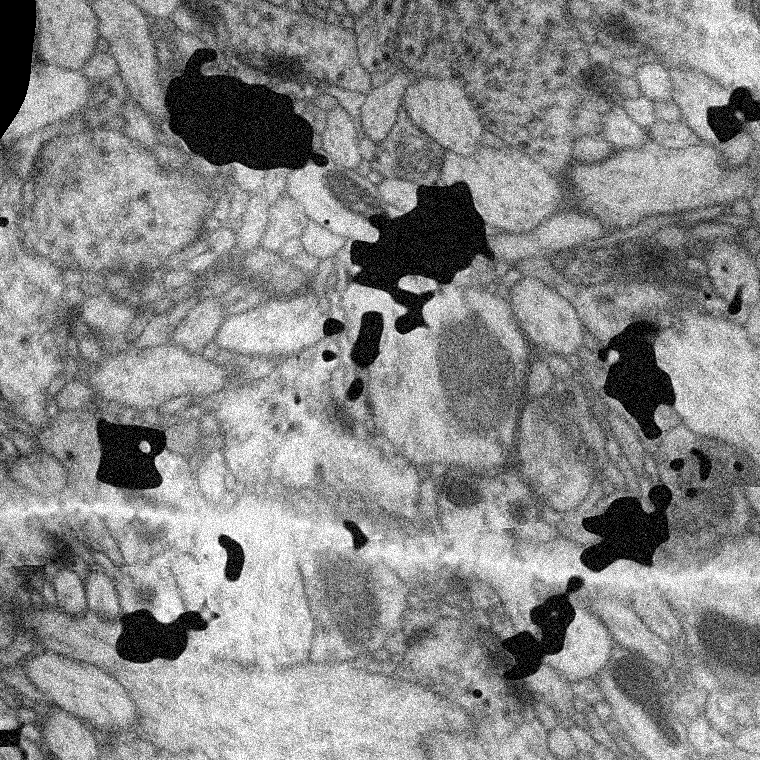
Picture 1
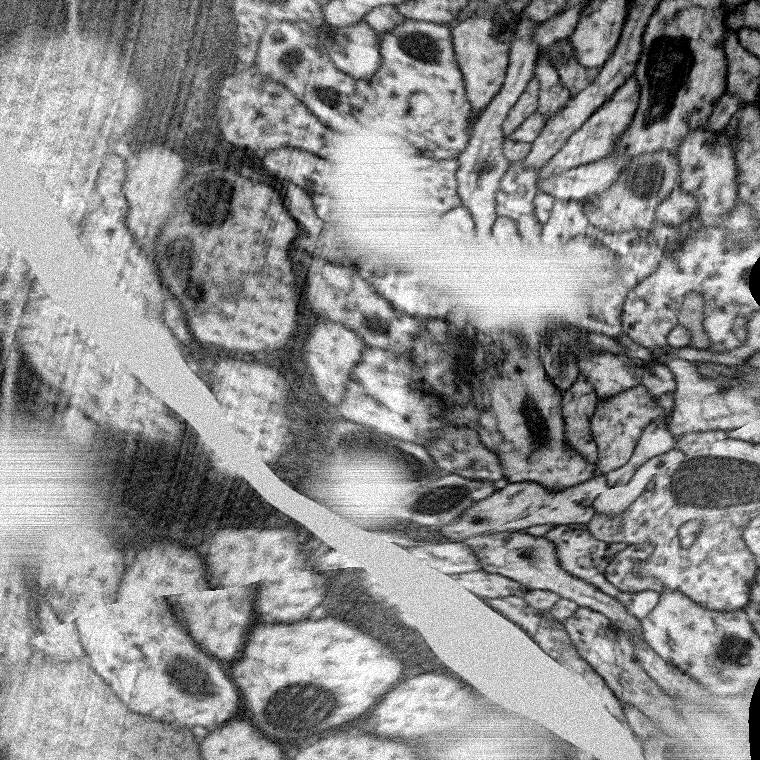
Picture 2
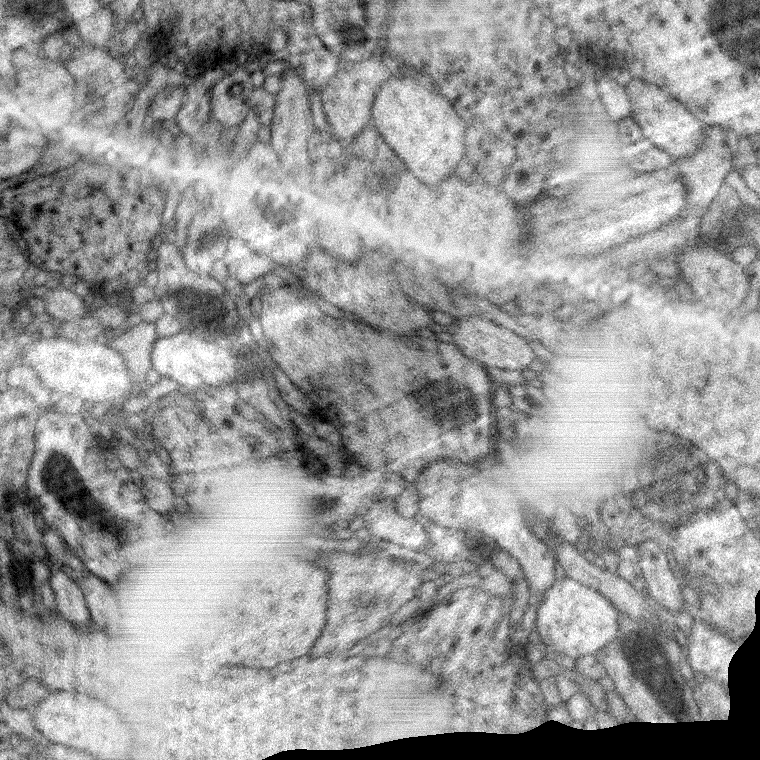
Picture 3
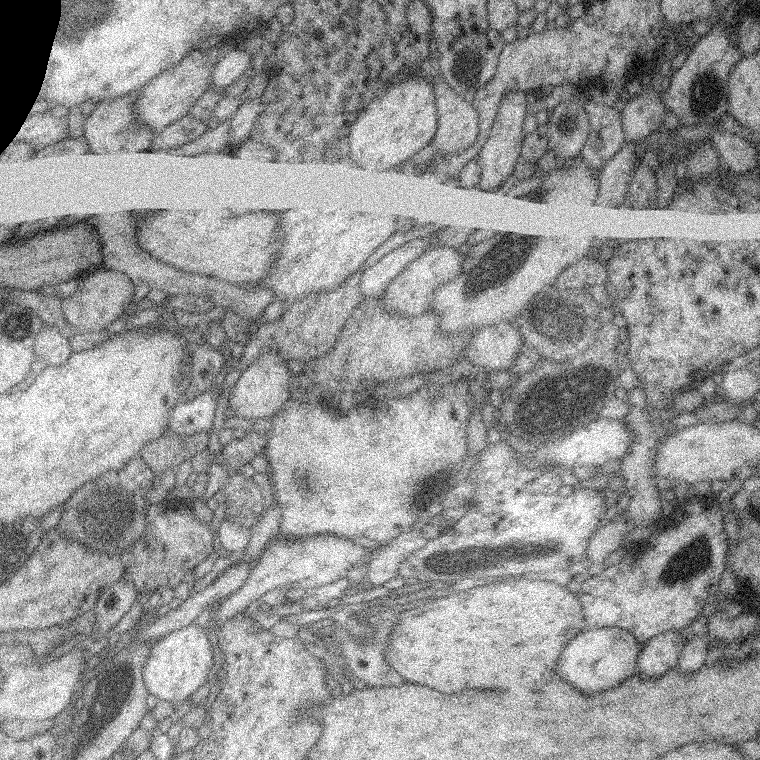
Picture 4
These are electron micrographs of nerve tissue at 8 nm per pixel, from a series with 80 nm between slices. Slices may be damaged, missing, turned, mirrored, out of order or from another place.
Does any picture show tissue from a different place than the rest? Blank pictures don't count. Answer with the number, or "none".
2

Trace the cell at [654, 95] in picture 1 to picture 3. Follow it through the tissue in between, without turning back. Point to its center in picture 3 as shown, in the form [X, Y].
[617, 103]

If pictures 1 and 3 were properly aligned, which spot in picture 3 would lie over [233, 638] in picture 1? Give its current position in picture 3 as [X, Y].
[241, 649]

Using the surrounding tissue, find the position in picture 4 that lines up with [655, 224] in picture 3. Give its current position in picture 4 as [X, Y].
[149, 253]

